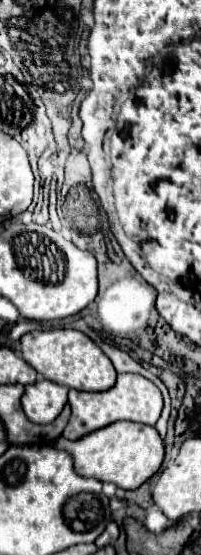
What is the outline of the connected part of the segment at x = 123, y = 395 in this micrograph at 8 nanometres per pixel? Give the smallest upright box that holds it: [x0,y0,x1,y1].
[62,373,162,439]

